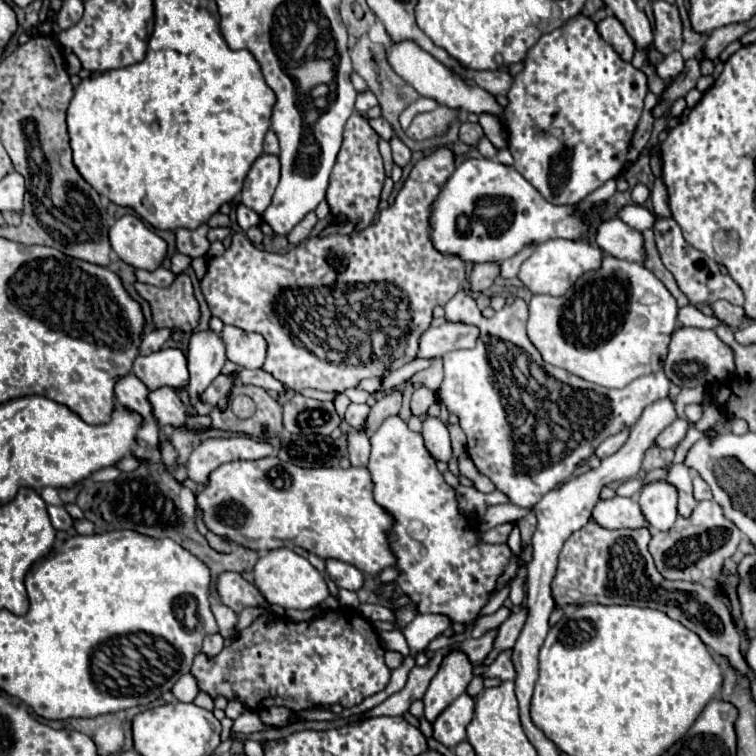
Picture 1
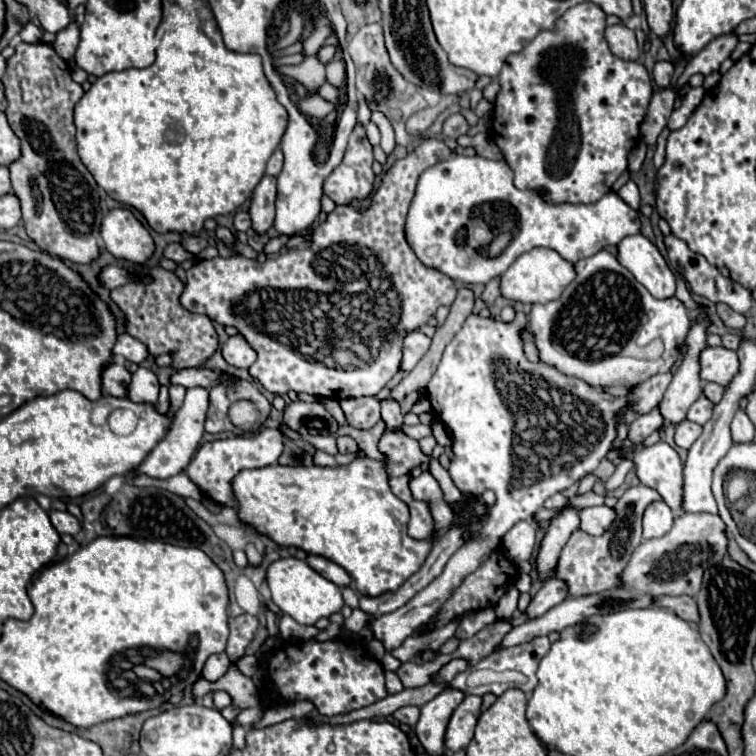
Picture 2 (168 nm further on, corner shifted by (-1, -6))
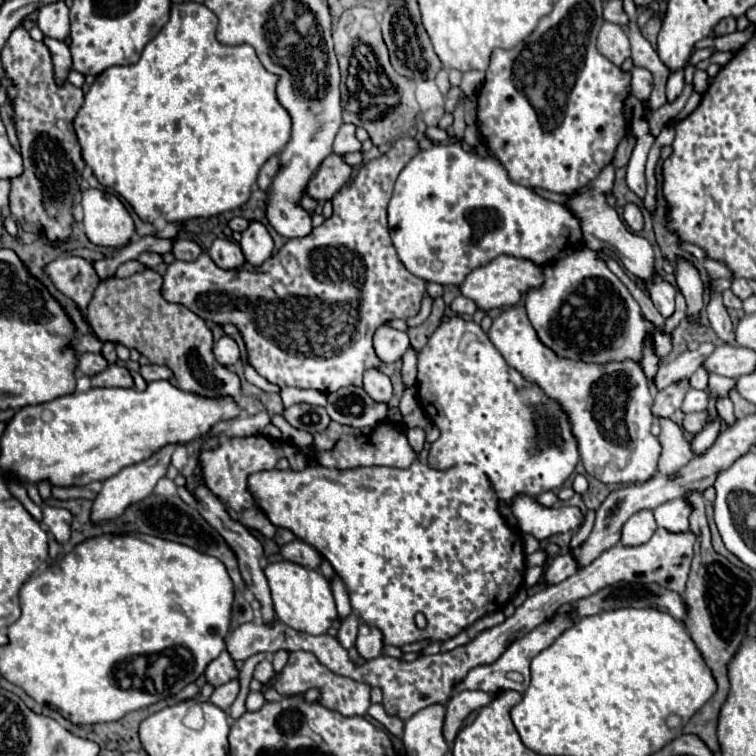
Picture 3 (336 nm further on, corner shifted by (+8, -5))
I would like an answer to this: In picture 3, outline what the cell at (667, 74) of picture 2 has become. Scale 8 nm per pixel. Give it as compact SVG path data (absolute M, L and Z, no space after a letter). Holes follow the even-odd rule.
M632 68L630 72L630 90L638 100L648 100L652 92L652 74L646 68Z

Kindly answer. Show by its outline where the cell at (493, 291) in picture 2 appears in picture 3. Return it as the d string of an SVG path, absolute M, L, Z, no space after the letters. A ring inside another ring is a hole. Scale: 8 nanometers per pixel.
M456 296L450 304L450 310L456 314L474 314L476 304L472 304L472 300L464 300L464 296Z

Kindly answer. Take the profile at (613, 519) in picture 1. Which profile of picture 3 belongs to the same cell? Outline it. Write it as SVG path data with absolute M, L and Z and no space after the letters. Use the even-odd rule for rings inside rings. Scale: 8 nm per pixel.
M524 494L512 500L510 512L518 522L518 528L540 542L548 540L554 534L576 530L584 522L584 514L574 506L546 508L536 498Z

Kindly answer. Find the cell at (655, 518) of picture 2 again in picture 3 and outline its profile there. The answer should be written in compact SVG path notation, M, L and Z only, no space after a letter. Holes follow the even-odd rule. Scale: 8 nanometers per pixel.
M640 510L624 522L620 542L624 546L640 546L652 538L656 528L658 526L656 526L652 510Z

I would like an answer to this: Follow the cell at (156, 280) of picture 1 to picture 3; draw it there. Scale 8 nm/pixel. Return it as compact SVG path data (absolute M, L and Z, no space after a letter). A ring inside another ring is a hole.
M60 256L48 262L44 272L64 296L78 304L80 310L86 310L100 282L96 272L92 272L92 264L78 256Z

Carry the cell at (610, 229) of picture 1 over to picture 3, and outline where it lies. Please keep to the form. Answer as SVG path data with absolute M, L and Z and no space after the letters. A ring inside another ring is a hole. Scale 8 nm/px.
M656 276L656 284L642 284L642 286L646 286L650 290L652 302L658 308L658 312L664 318L670 318L674 314L674 296L676 296L676 290L668 282L664 282L660 276Z

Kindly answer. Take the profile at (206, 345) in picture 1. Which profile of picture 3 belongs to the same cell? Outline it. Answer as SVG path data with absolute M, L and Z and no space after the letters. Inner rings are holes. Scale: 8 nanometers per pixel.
M170 444L168 448L162 448L160 452L156 452L154 456L150 456L148 460L140 462L140 464L134 464L134 466L128 466L124 470L120 470L116 476L108 478L102 482L102 490L98 492L94 504L92 504L92 512L90 512L90 522L92 524L100 524L100 522L106 522L106 520L114 520L114 518L120 518L128 506L132 504L138 504L140 500L144 500L146 496L152 494L156 482L166 476L166 468L170 464L170 456L172 452L176 450L174 444Z

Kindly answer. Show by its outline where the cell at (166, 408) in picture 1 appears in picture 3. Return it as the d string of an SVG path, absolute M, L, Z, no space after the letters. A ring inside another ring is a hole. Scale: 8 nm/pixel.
M108 364L106 370L90 376L90 384L104 386L104 388L130 388L130 386L134 386L128 370L122 366L116 366L116 364Z

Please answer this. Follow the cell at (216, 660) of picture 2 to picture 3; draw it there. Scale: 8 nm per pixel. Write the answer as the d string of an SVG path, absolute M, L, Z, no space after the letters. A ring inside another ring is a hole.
M224 650L216 660L212 660L212 664L208 664L204 676L212 686L222 686L222 684L238 678L238 668L236 668L232 656Z

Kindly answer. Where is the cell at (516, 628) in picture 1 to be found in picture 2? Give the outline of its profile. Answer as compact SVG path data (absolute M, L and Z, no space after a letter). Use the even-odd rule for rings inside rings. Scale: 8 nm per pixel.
M555 577L545 581L541 591L531 599L525 615L529 619L537 619L541 615L545 615L551 607L559 605L561 601L565 601L569 595L567 595L567 589L565 589L565 583L563 581L557 581Z

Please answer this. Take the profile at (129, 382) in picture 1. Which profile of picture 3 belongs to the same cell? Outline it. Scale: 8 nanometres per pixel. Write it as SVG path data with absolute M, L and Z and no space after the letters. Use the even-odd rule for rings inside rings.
M82 354L78 358L78 370L84 372L86 376L94 376L96 372L102 372L108 366L108 362L104 360L102 354Z

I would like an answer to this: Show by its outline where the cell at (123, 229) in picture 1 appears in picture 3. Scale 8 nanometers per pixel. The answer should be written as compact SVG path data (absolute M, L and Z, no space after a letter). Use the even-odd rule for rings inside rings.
M88 188L82 192L84 232L92 244L124 246L134 234L134 222L120 198L112 192Z

